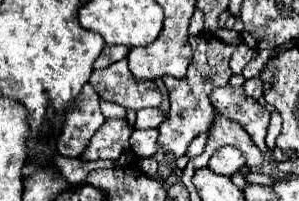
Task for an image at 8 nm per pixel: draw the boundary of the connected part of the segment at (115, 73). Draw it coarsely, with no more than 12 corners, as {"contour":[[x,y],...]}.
{"contour":[[119,60],[93,70],[101,100],[141,110],[161,104],[155,82],[139,82]]}

